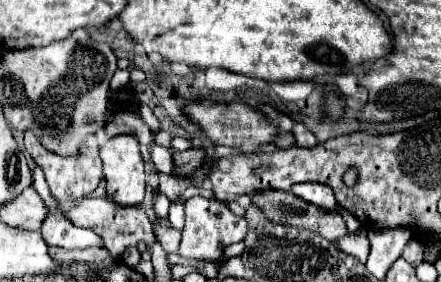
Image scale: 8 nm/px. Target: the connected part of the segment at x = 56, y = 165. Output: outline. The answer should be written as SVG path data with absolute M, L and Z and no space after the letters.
M25 132L25 150L43 168L49 190L61 204L65 204L65 200L79 200L79 198L91 194L99 186L99 182L105 178L95 134L85 138L85 144L79 148L79 156L57 156L55 152L49 152L47 148L43 148L43 144L37 140L37 136L33 132Z

